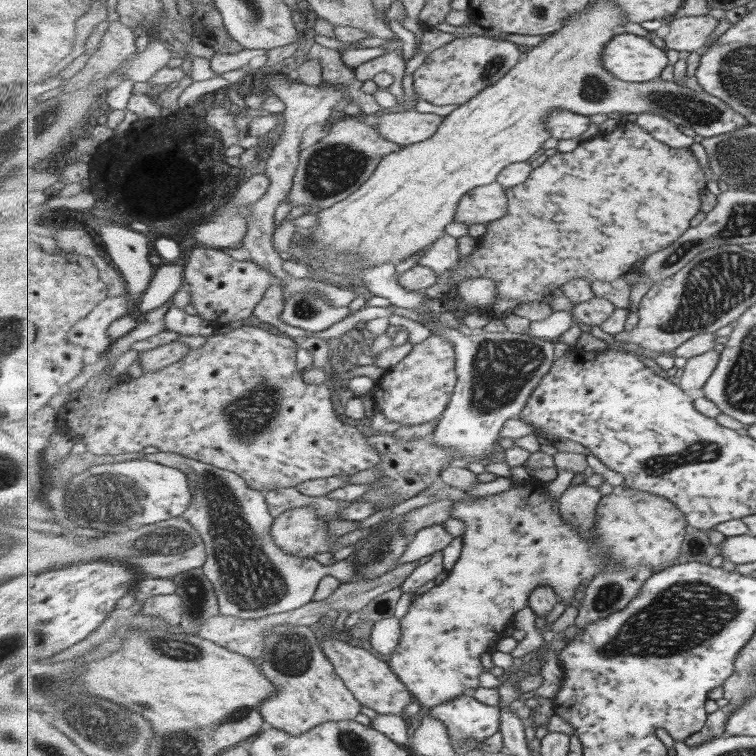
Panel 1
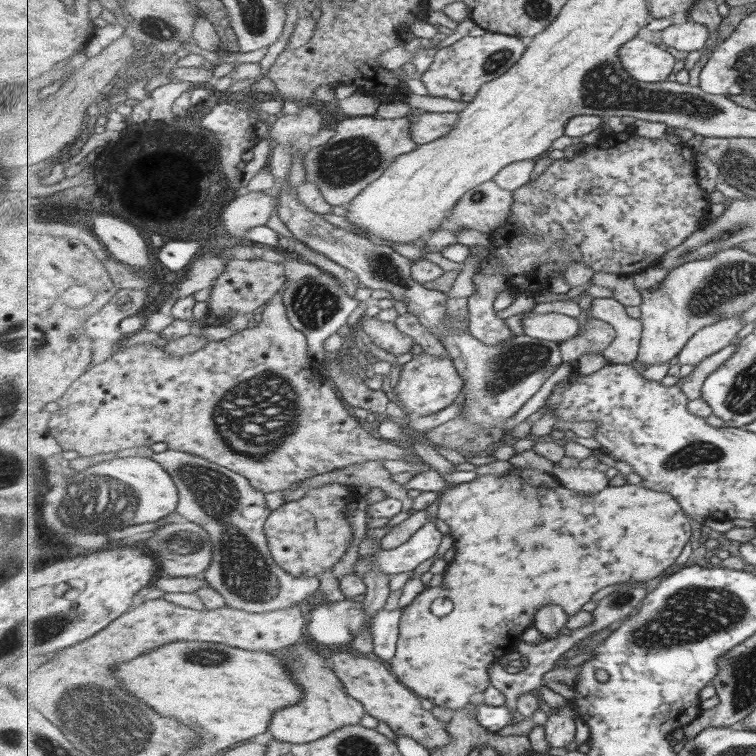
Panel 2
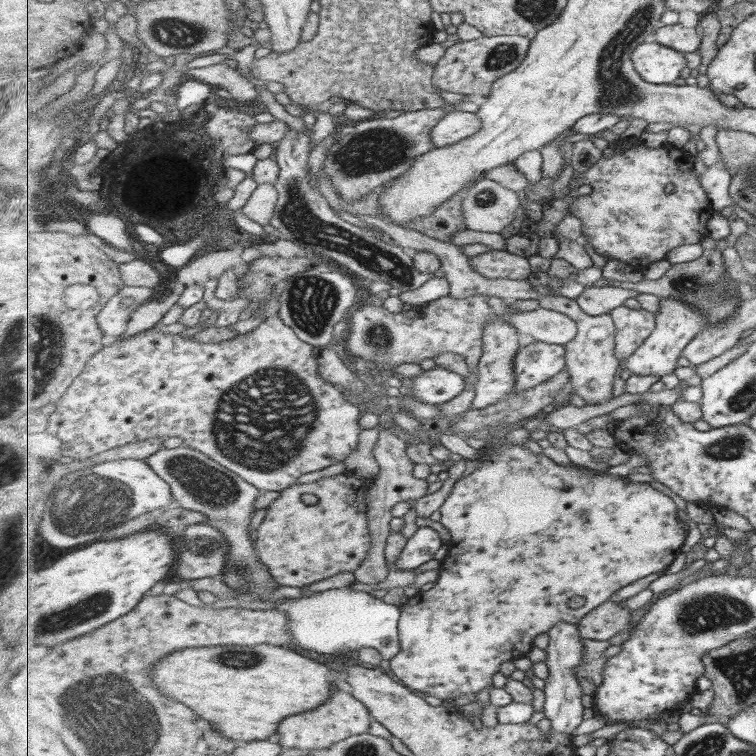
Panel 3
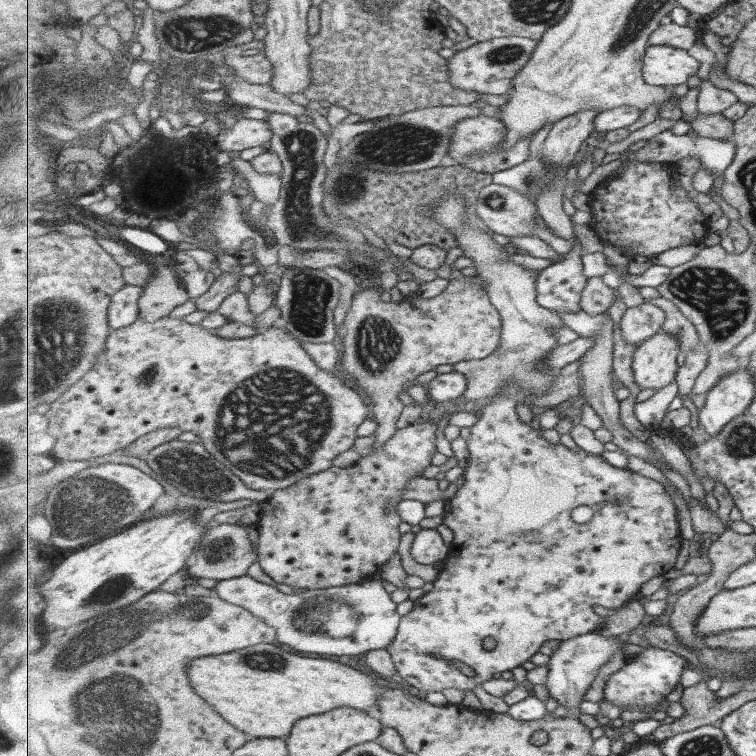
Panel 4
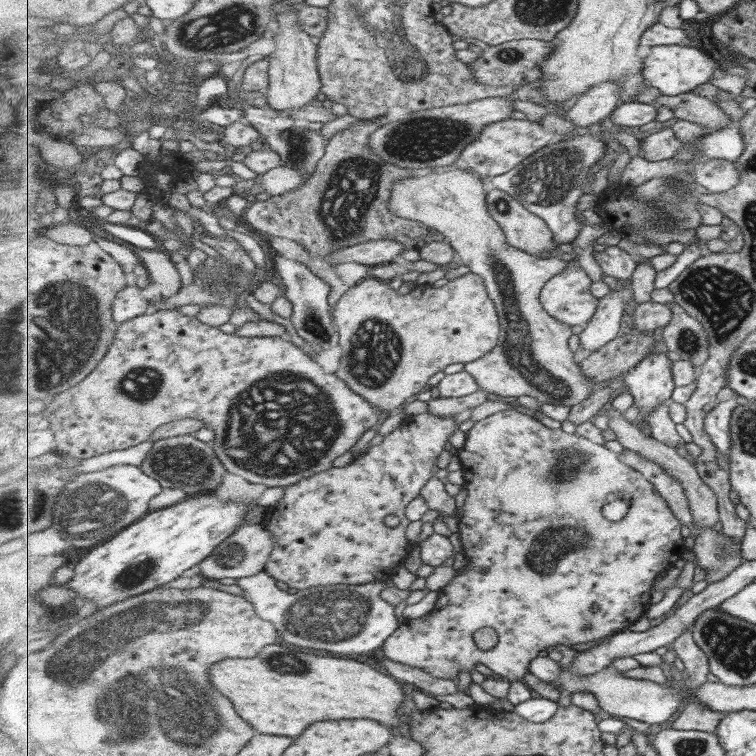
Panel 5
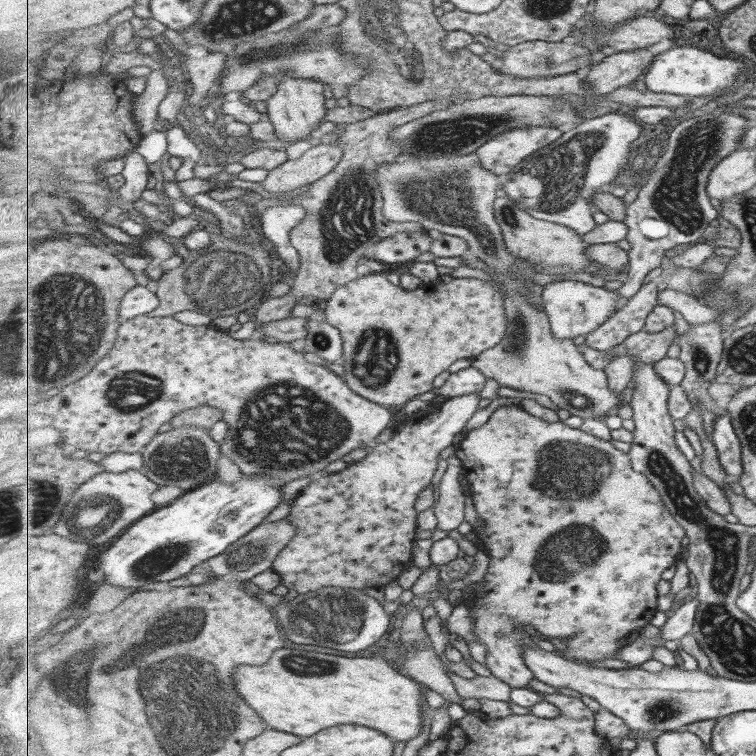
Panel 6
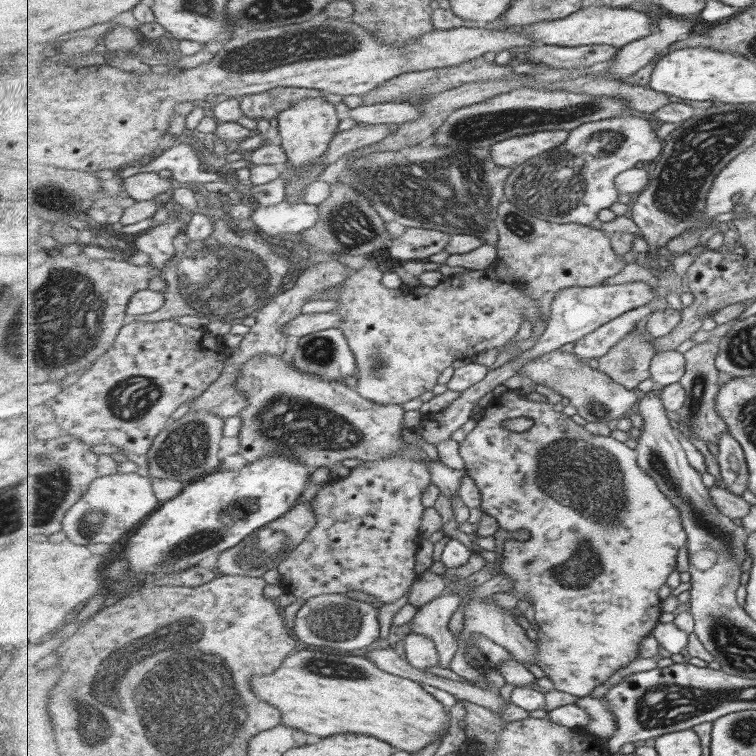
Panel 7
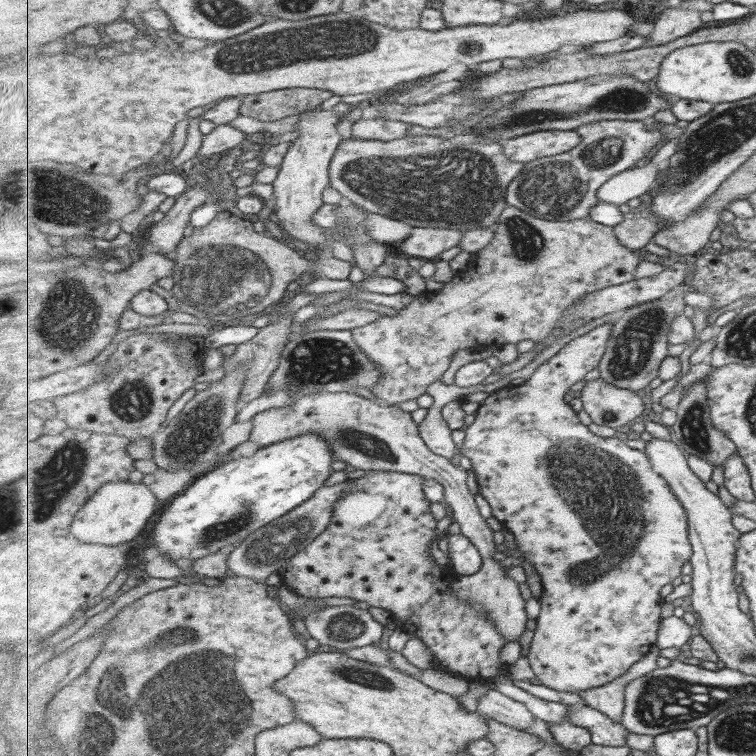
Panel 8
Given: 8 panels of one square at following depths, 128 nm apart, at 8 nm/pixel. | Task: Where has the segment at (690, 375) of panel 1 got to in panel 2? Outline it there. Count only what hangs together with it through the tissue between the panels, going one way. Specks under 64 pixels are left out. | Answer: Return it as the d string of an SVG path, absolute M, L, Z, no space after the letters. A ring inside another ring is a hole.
M739 344L730 345L721 350L721 352L717 352L717 354L709 356L709 358L705 358L703 362L694 367L694 370L686 378L681 387L683 392L687 394L689 401L702 398L703 386L707 378L727 362L727 360L730 360L733 354L737 352L737 348L739 348Z

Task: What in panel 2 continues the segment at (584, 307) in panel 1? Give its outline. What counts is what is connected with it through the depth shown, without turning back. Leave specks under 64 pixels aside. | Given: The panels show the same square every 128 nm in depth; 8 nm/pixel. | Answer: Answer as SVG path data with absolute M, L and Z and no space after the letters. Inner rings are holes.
M614 297L596 298L591 302L591 316L611 324L617 336L605 350L604 358L613 364L630 364L638 360L643 338L643 321L627 314L625 305Z

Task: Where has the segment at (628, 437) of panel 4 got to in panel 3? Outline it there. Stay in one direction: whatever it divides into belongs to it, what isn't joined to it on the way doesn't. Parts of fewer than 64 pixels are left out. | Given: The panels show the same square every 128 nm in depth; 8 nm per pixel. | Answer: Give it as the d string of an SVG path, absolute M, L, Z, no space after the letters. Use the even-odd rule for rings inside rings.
M355 214L355 217L364 221L365 223L374 226L377 229L385 232L388 237L392 240L395 245L399 247L405 248L411 253L419 252L420 250L425 252L434 252L442 262L442 268L446 273L446 277L449 279L449 287L450 287L450 295L455 298L469 298L471 296L477 295L485 295L485 296L496 296L503 299L506 302L515 302L519 299L537 299L540 302L540 306L555 312L559 312L561 314L565 314L565 316L571 318L578 326L578 334L574 340L571 340L569 344L565 344L565 349L567 349L567 354L565 354L565 359L567 359L567 370L571 374L572 380L572 392L577 394L582 398L585 402L591 404L599 404L614 397L615 392L618 391L618 374L619 370L619 359L615 357L615 338L617 337L617 328L615 322L613 321L613 317L611 314L601 314L601 316L590 316L586 314L580 307L580 304L577 302L577 298L571 299L566 298L561 295L541 295L537 290L533 290L533 285L531 284L530 278L525 279L515 279L511 280L510 278L487 278L482 274L479 274L470 263L470 259L463 253L457 245L453 245L453 243L443 242L441 239L437 239L435 237L425 236L425 234L421 235L419 232L413 229L403 228L398 225L394 225L391 222L387 222L383 219L379 219L376 217L368 216L368 215L360 215Z

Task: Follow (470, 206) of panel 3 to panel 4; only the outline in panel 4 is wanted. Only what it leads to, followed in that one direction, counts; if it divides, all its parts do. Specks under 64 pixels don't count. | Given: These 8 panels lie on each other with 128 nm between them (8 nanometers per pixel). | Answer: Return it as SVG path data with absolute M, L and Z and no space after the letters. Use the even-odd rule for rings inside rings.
M495 183L488 184L480 191L474 207L476 208L476 214L480 216L483 224L493 232L507 236L510 239L513 237L534 235L535 218L541 217L544 222L535 202L531 203L525 195L514 188Z

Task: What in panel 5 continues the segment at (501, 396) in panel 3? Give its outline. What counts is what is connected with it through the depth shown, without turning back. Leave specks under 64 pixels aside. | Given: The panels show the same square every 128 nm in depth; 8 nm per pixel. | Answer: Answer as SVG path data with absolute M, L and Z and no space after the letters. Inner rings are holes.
M506 409L493 413L480 421L474 423L473 427L466 433L466 440L464 445L460 450L457 451L457 456L460 460L462 470L464 471L463 478L465 479L465 488L468 490L467 497L465 499L465 504L462 508L460 516L460 525L458 534L460 540L463 544L463 553L467 560L466 569L459 574L456 574L456 577L439 592L439 599L437 599L434 608L432 611L426 613L424 616L416 619L409 619L404 621L400 627L385 641L385 644L382 646L384 657L388 657L393 661L400 662L401 664L407 664L410 666L415 666L427 671L429 674L437 678L449 678L451 680L457 680L457 676L461 672L470 672L473 668L477 668L477 664L483 664L489 668L493 673L509 678L509 682L513 684L515 681L523 681L523 676L530 672L530 665L532 661L535 661L538 657L538 652L549 646L554 646L555 644L564 644L572 647L584 647L585 644L594 642L598 638L609 638L612 634L618 633L619 631L631 626L635 620L639 620L641 616L647 616L648 608L651 606L651 590L655 584L655 580L658 577L659 572L667 571L674 565L681 564L681 556L686 552L686 538L681 534L681 525L682 520L677 518L677 515L674 513L672 506L668 503L668 500L659 492L658 488L651 482L641 471L633 469L631 466L624 464L621 461L620 454L615 454L611 452L609 448L605 448L602 444L597 444L584 436L581 436L576 431L572 434L563 432L561 429L553 430L547 425L542 423L540 419L536 420L535 417L527 416L527 414L522 414L514 409ZM613 500L622 500L628 503L628 512L620 521L611 521L609 518L605 518L605 506L609 506L609 502ZM593 605L598 605L597 611L593 612ZM490 626L498 634L498 642L492 648L487 651L480 650L473 640L473 634L479 630L479 628L487 628Z

